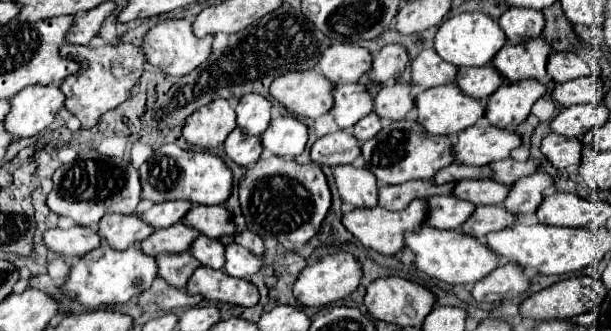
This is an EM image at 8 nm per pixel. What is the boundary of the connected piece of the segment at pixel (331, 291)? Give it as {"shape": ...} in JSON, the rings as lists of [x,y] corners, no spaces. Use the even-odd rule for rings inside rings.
{"shape":[[[337,253],[323,257],[313,265],[307,265],[293,285],[293,295],[301,307],[325,307],[353,293],[359,287],[359,283],[361,283],[361,265],[351,255]]]}

